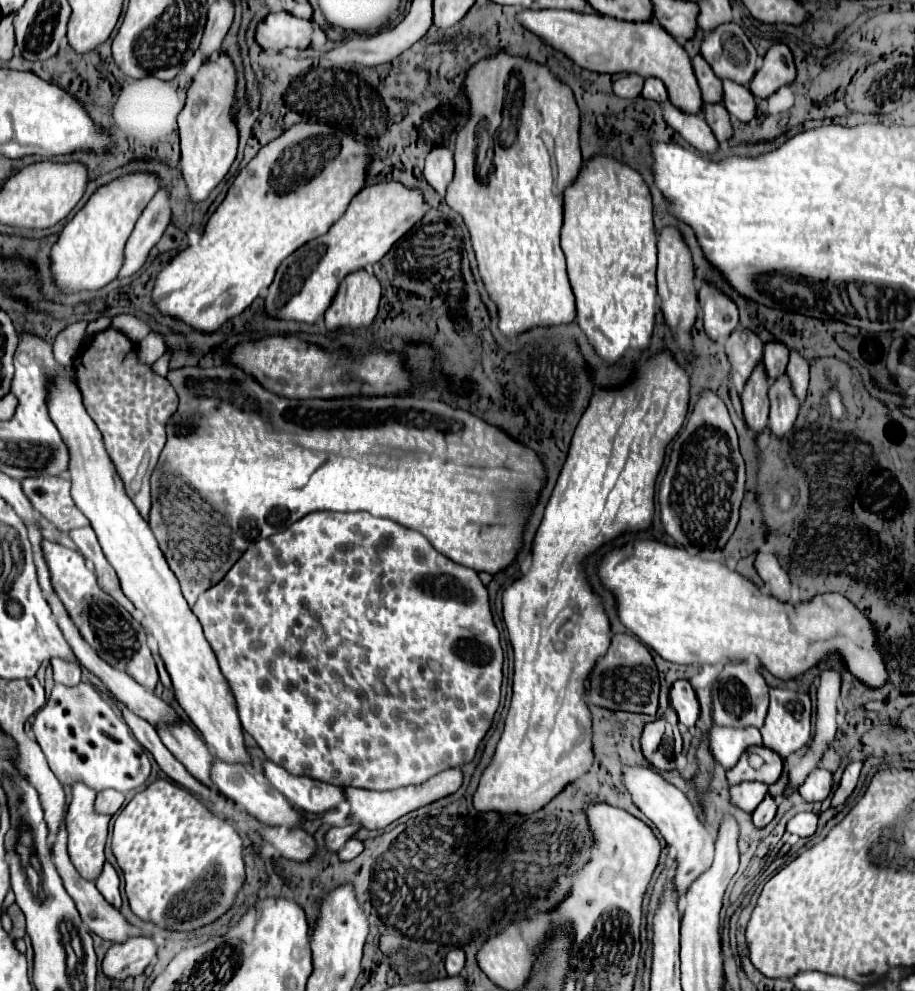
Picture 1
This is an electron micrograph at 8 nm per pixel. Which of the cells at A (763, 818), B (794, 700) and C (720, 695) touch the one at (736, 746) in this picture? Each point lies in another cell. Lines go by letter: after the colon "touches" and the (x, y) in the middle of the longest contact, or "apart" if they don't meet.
A: apart
B: touches (761, 736)
C: touches (736, 726)

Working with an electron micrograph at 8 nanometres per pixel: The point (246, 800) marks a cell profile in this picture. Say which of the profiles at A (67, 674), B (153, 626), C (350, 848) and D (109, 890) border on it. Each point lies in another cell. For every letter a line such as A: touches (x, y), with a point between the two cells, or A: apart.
A: apart
B: touches (226, 760)
C: apart
D: apart

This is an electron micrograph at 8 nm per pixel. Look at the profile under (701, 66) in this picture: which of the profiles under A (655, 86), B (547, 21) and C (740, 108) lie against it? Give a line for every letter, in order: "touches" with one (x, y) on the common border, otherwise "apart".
A: apart
B: touches (696, 80)
C: touches (722, 90)

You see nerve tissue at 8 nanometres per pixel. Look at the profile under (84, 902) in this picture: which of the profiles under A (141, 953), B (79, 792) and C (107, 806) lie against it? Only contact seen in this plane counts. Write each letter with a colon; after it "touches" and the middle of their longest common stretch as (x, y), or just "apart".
A: touches (126, 938)
B: touches (69, 855)
C: apart

